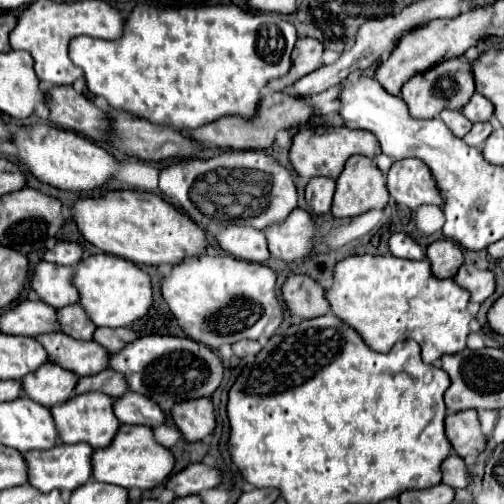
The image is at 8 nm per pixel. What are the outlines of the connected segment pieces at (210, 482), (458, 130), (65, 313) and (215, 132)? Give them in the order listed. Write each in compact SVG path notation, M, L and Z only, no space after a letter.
M192 463L180 473L172 475L166 481L166 487L174 491L176 497L186 495L198 495L202 489L212 489L222 481L222 473L214 467L208 467L204 463Z
M442 111L442 113L440 113L440 119L446 123L446 127L448 127L456 137L464 137L464 135L470 131L470 127L472 127L472 123L470 123L460 111Z
M66 305L64 309L56 309L58 313L58 321L60 321L60 331L74 337L74 339L82 339L82 341L90 341L92 339L92 331L96 329L96 325L90 321L90 317L84 313L84 309L80 305Z
M282 91L262 97L260 109L254 119L240 119L240 117L222 117L218 121L212 121L196 131L188 131L188 135L196 141L200 141L206 147L218 147L218 149L234 149L234 151L266 151L272 147L274 137L282 129L292 129L298 125L306 125L316 117L314 107L304 97L292 97Z

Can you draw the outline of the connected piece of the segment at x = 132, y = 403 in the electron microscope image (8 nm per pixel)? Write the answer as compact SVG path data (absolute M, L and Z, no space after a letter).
M132 391L114 399L114 413L120 423L146 425L152 429L166 421L164 411L154 401L148 401L148 397L142 397L140 393Z

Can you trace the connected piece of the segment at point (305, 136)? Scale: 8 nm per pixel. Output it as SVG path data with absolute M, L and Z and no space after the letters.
M304 127L300 129L290 147L290 163L296 171L296 175L304 179L312 177L330 177L336 179L338 173L342 171L344 163L352 155L362 155L368 159L376 159L380 155L380 145L376 137L368 131L360 129L348 129L348 127Z

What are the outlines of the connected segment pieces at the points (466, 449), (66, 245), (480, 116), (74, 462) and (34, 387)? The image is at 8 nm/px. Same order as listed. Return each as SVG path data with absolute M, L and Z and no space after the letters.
M474 409L448 415L444 421L444 429L446 429L446 437L452 445L452 449L460 457L478 455L486 447L486 439L482 435L480 423L478 423L478 413Z
M58 241L54 245L54 249L48 249L42 259L50 261L50 263L58 263L58 265L70 265L74 267L84 255L84 249L78 243L70 243L70 241Z
M474 93L472 95L472 99L470 99L470 103L462 109L462 113L472 121L472 123L478 123L478 121L490 121L490 117L492 117L492 113L494 113L494 105L486 99L486 97L482 97L480 93Z
M60 443L60 445L56 445L56 449L28 451L22 455L28 465L28 483L42 493L50 493L52 489L74 491L76 487L80 487L92 479L92 461L90 461L92 451L94 449L86 443L74 443L74 445Z
M46 363L42 369L36 369L36 373L28 373L28 377L24 377L20 383L26 397L44 407L54 407L72 397L76 381L78 379L74 373L64 371L60 365Z

